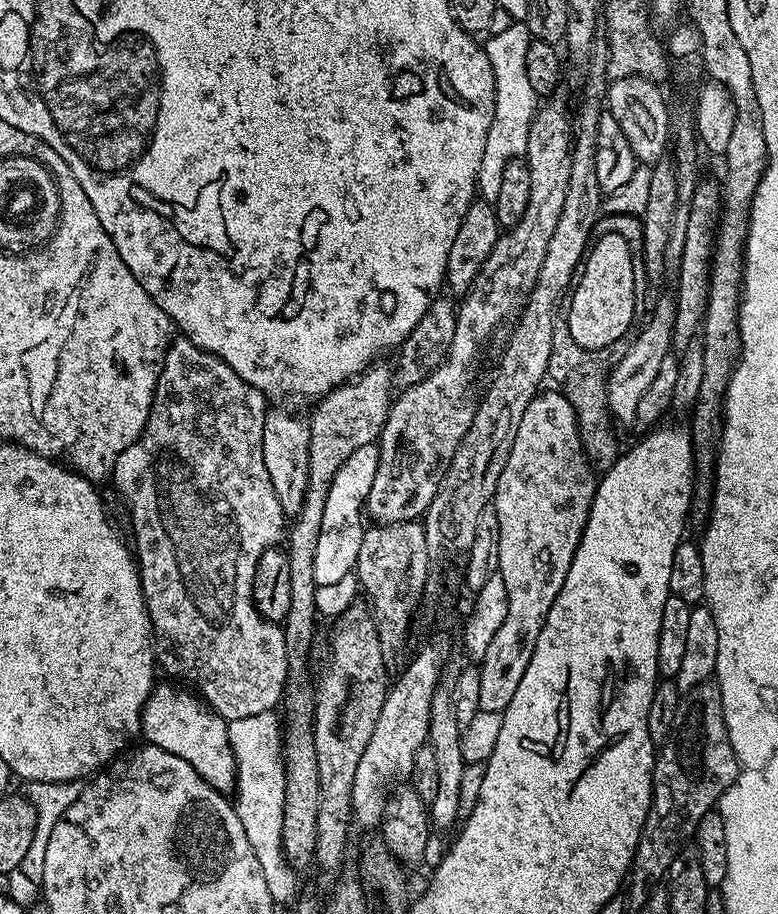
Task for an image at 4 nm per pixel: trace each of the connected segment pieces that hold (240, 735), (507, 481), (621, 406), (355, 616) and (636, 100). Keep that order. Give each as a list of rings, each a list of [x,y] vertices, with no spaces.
[[[275,711],[228,721],[230,746],[236,759],[234,807],[242,826],[249,830],[276,830],[280,823],[280,802],[284,799],[282,720]]]
[[[540,390],[526,407],[518,436],[498,478],[494,503],[498,514],[498,571],[502,574],[502,582],[506,582],[506,618],[498,634],[494,634],[494,642],[490,642],[486,654],[478,661],[482,678],[482,691],[478,694],[480,711],[502,714],[506,706],[510,706],[510,698],[514,698],[514,690],[518,690],[526,666],[530,666],[530,654],[534,654],[546,614],[550,614],[550,606],[554,606],[554,598],[558,598],[566,574],[570,574],[570,562],[574,562],[597,483],[597,473],[580,441],[580,423],[576,421],[574,406],[563,391]]]
[[[671,299],[660,300],[648,325],[637,334],[631,337],[632,345],[620,356],[620,361],[612,368],[612,374],[606,378],[606,391],[608,394],[608,407],[611,415],[616,416],[626,426],[632,426],[635,422],[635,411],[642,394],[650,387],[650,382],[658,373],[658,366],[662,358],[668,355],[672,347],[672,330],[676,321],[676,305]]]
[[[363,603],[351,604],[344,615],[339,617],[336,633],[332,636],[332,657],[328,660],[328,669],[324,678],[319,679],[316,688],[316,706],[312,721],[314,750],[318,750],[318,842],[316,843],[315,867],[324,872],[336,872],[344,864],[344,851],[348,848],[348,824],[353,823],[352,795],[354,794],[354,774],[358,771],[358,762],[362,759],[370,734],[374,734],[374,722],[382,714],[382,706],[388,697],[390,676],[384,669],[385,649],[380,647],[380,635],[376,629],[376,619]]]
[[[632,76],[613,79],[608,86],[606,101],[607,115],[614,117],[637,161],[644,166],[652,166],[665,155],[670,144],[670,124],[668,128],[668,108],[664,96],[647,76]]]

